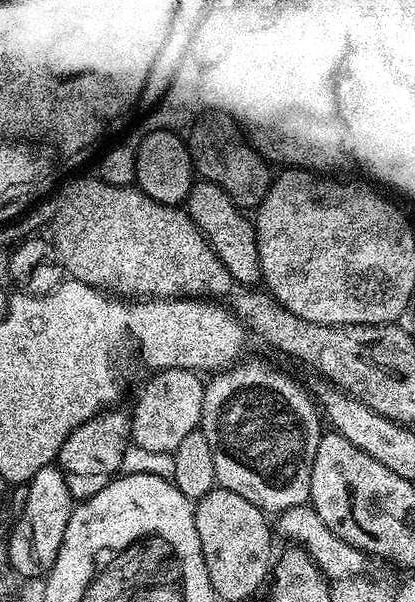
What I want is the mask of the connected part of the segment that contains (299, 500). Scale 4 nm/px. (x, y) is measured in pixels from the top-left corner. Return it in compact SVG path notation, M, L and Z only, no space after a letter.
M240 362L212 375L203 389L199 428L213 454L218 487L249 498L265 514L278 514L310 501L313 458L321 435L319 424L321 416L316 405L311 405L306 394L289 377L283 377L267 364Z

